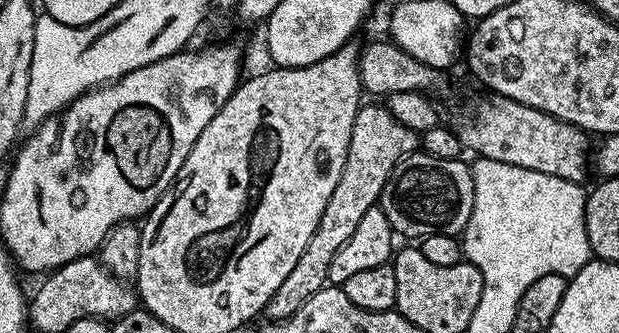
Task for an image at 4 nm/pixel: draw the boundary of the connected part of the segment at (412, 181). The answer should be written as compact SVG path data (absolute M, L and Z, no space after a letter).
M421 150L406 156L392 170L388 182L382 191L380 206L384 214L388 214L388 222L399 237L415 236L421 238L432 234L448 234L458 236L465 229L474 205L474 179L470 177L470 169L461 159L441 160L432 158Z

